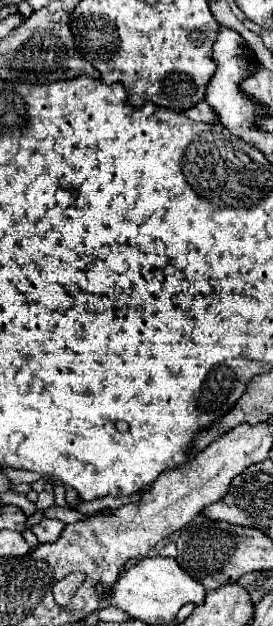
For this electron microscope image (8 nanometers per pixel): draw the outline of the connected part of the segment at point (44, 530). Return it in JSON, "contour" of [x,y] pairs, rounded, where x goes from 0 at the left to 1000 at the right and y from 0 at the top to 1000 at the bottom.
{"contour":[[[154,827],[139,837],[125,837],[110,847],[139,856],[139,866],[198,866],[212,856],[220,856],[220,850],[227,850],[227,843],[234,843],[234,834],[220,834],[220,831],[183,831],[183,827]]]}

